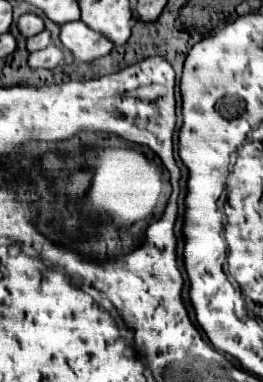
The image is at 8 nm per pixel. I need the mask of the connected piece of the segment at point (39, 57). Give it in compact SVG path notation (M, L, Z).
M50 45L50 47L42 49L42 51L34 51L30 55L30 59L28 59L28 65L34 67L34 69L38 69L38 67L54 69L54 67L58 67L62 63L62 59L64 59L62 49L56 47L56 45Z

